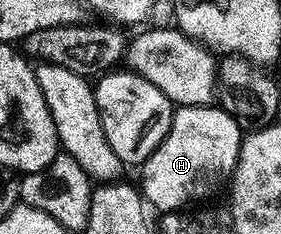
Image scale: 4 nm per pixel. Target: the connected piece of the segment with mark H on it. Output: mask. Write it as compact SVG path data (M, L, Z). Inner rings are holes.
M221 106L178 107L162 143L141 164L140 191L145 202L158 213L173 213L197 199L212 198L233 180L243 138L237 119Z

